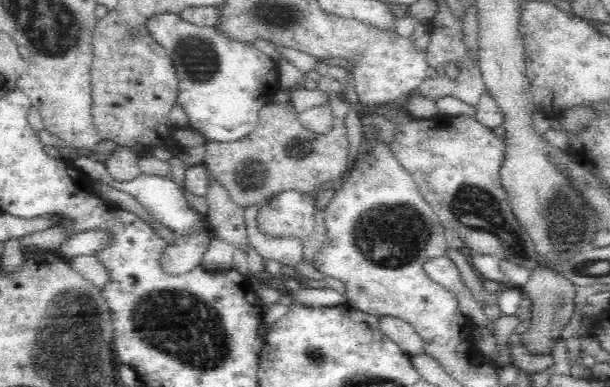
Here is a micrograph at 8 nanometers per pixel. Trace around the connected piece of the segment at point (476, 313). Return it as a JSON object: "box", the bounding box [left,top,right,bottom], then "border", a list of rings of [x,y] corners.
{"box":[424,254,486,328],"border":[[[448,254],[428,260],[424,264],[424,274],[430,276],[434,282],[438,282],[448,292],[456,294],[454,298],[456,298],[456,302],[460,306],[460,312],[466,314],[466,318],[472,322],[472,326],[476,326],[476,328],[486,326],[484,308],[474,300],[470,288],[466,288],[466,284],[462,284],[462,274],[454,266],[454,262],[448,258]]]}

